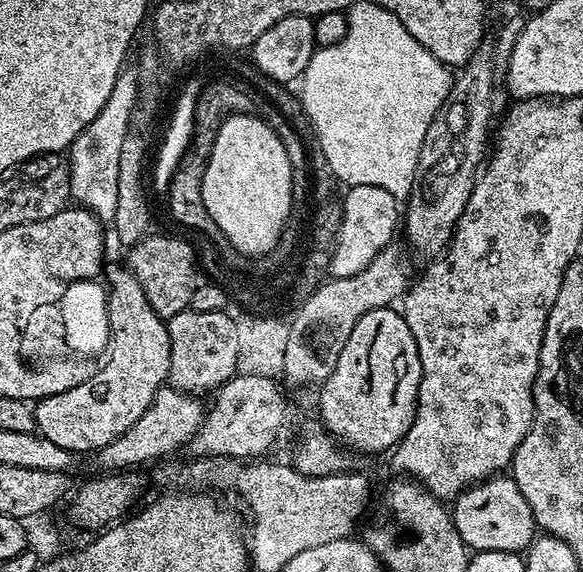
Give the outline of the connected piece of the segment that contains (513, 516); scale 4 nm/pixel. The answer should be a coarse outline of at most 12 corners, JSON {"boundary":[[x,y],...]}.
{"boundary":[[511,475],[465,488],[452,521],[473,553],[527,553],[538,535]]}

